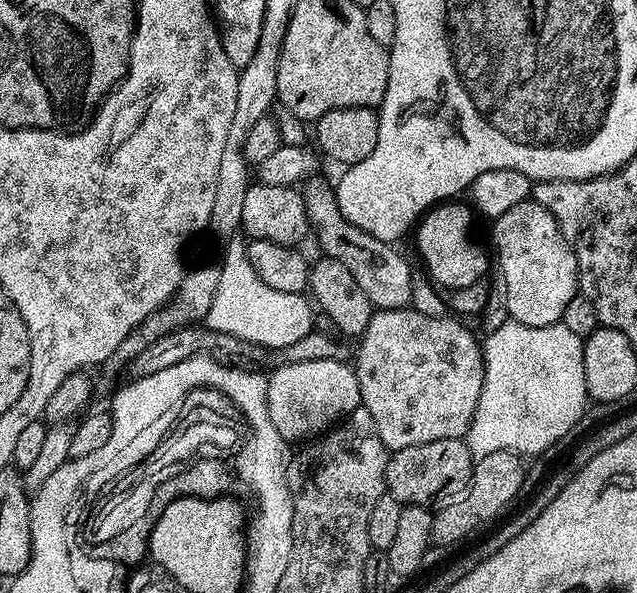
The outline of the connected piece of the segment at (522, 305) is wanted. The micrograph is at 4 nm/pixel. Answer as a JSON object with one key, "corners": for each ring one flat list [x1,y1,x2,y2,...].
{"corners":[[528,198,520,205,512,205,508,213,493,220,494,247,498,250,498,267,502,270,502,283,506,286,506,311,511,320,520,325,533,327,551,327,561,320,568,301,572,301,578,290,578,266,576,253,570,248,570,242,560,233,560,225,556,225,556,217,544,209,544,205]]}

